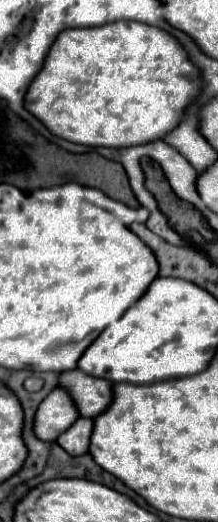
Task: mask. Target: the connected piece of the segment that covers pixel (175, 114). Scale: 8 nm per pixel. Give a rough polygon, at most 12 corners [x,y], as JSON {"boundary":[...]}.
{"boundary":[[138,21],[62,31],[24,95],[52,135],[158,141],[200,91]]}

